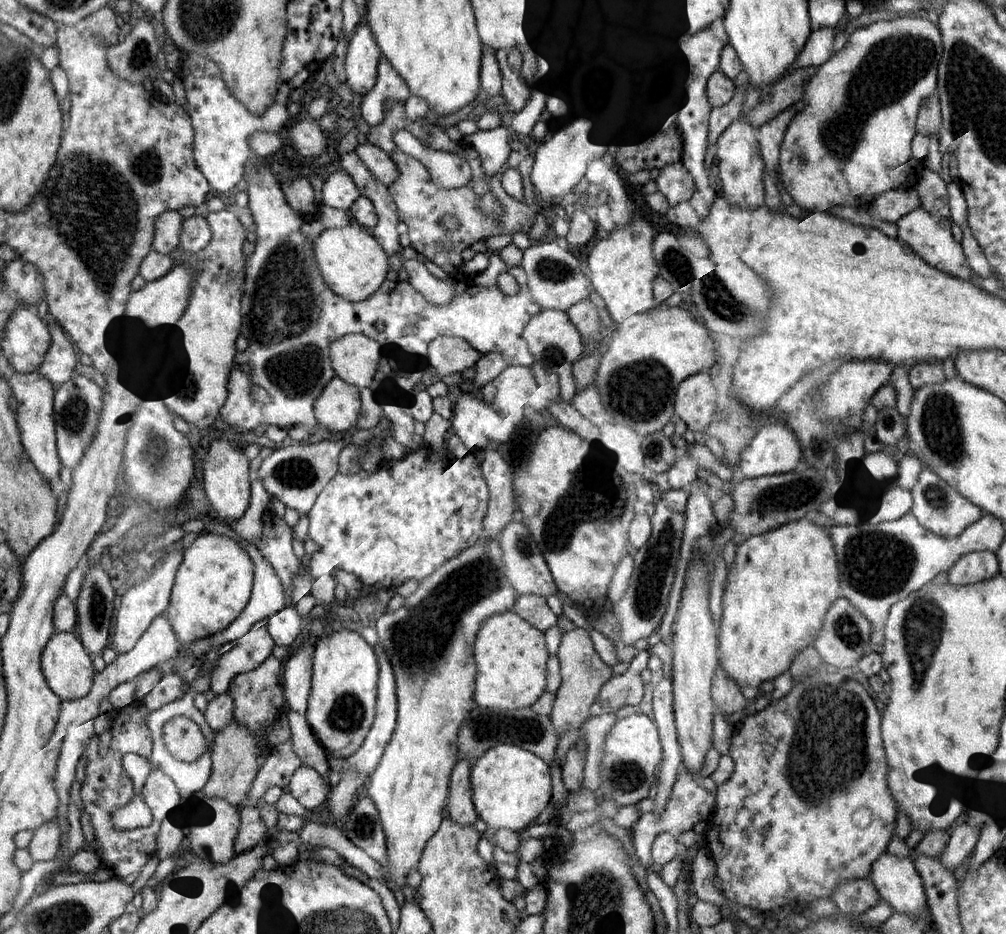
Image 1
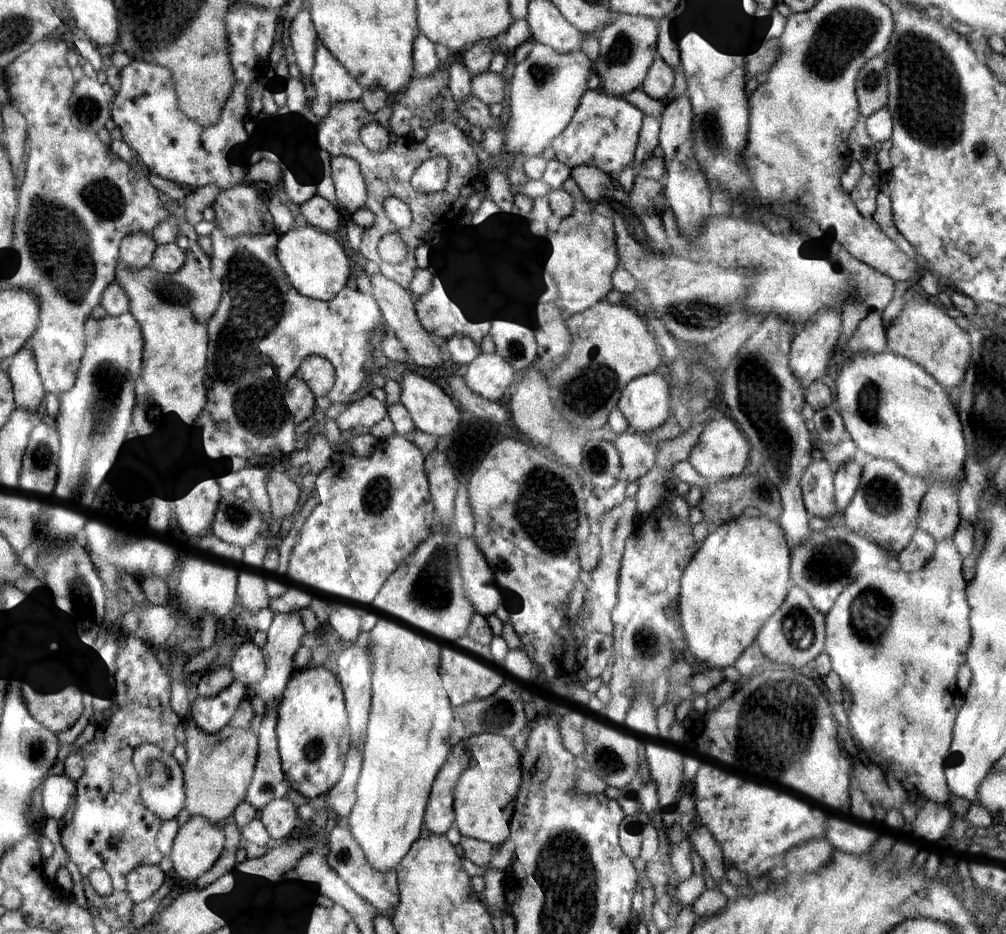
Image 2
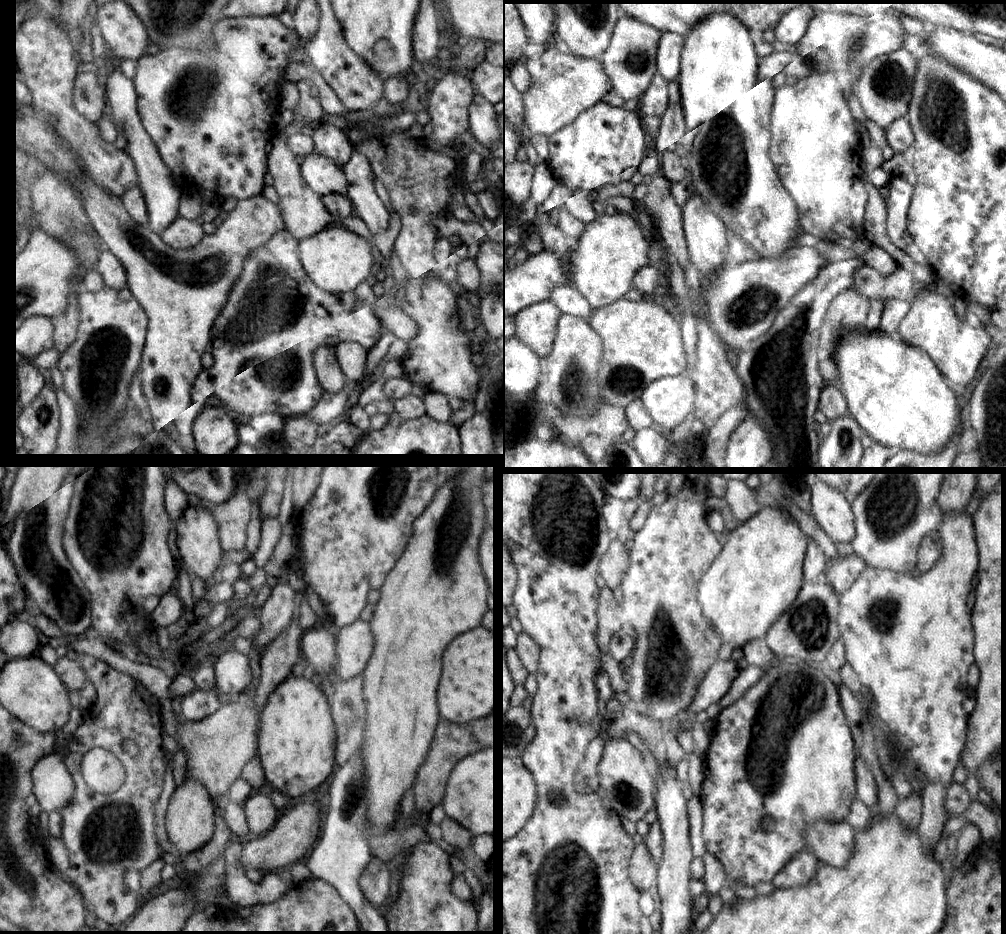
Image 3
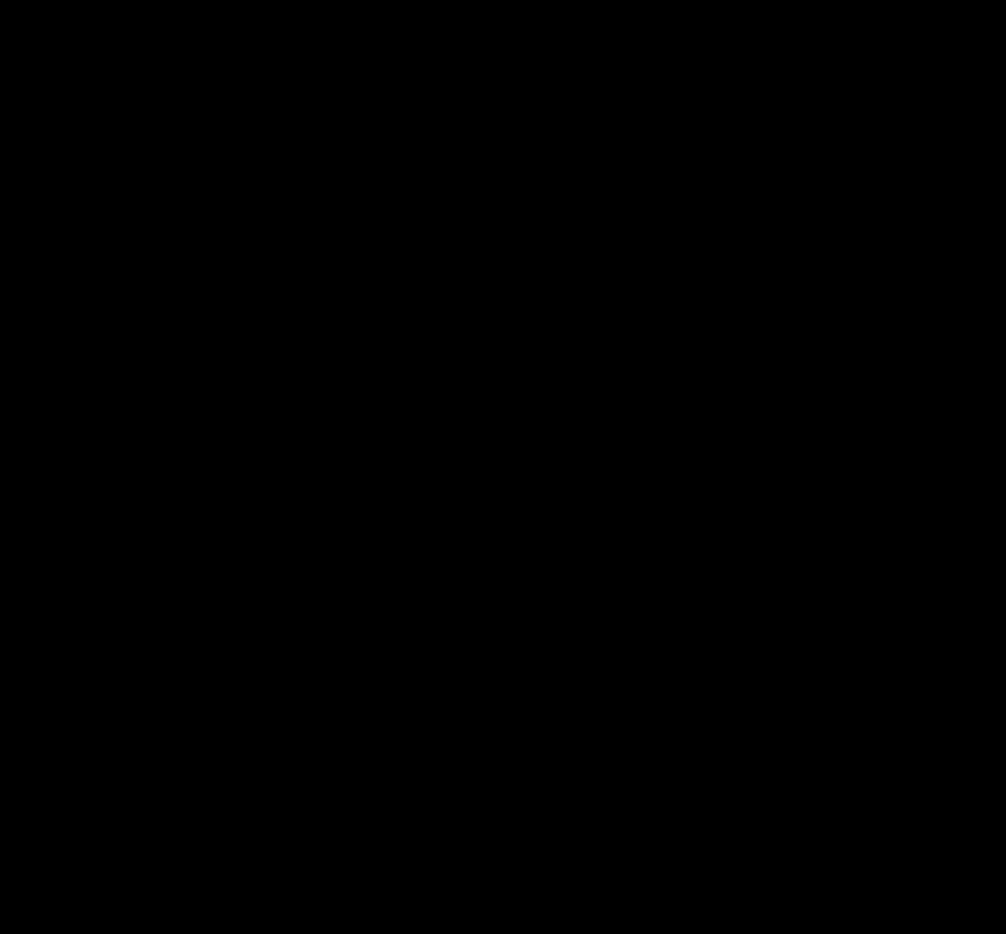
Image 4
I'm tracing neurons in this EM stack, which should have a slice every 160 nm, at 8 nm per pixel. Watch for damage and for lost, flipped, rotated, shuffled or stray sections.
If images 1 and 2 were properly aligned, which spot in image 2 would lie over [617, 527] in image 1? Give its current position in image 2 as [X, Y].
[563, 539]

